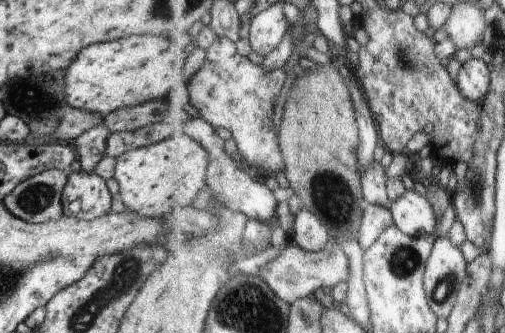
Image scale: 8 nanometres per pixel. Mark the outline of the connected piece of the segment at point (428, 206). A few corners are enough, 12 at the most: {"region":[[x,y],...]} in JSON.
{"region":[[409,190],[391,208],[395,223],[414,237],[437,233],[433,201]]}

